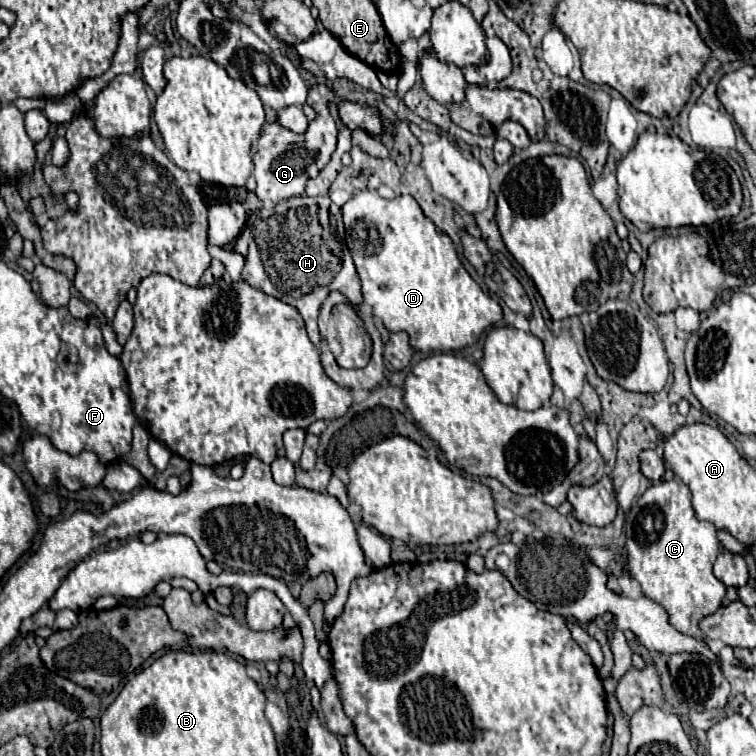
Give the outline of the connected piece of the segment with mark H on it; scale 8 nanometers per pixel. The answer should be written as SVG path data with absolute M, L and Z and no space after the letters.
M306 196L306 198L292 198L292 200L286 200L286 202L284 202L284 210L282 210L282 206L278 206L278 212L276 212L276 220L278 220L278 224L276 224L276 250L270 246L270 242L268 242L268 246L266 246L264 252L260 250L260 246L256 244L254 228L252 228L252 226L254 226L254 220L252 220L252 218L248 220L248 226L242 230L242 234L238 236L238 240L234 242L234 250L240 252L240 254L246 258L246 266L244 266L244 270L242 270L242 280L250 282L252 286L260 288L260 290L266 292L266 294L276 296L278 300L294 306L294 308L302 314L304 322L306 322L306 328L310 330L310 342L312 342L316 348L320 346L320 334L318 334L316 322L318 322L320 306L322 306L322 302L326 300L326 296L328 296L330 292L338 290L338 292L342 292L354 306L360 306L362 300L364 300L364 298L362 298L362 292L360 292L360 278L358 278L358 274L356 274L352 256L350 256L350 252L348 252L348 248L346 248L346 242L344 242L344 238L342 238L342 236L345 235L345 227L342 220L341 209L332 203L329 207L329 212L331 216L337 219L336 230L332 230L330 222L324 222L324 226L320 224L316 198L309 196Z

